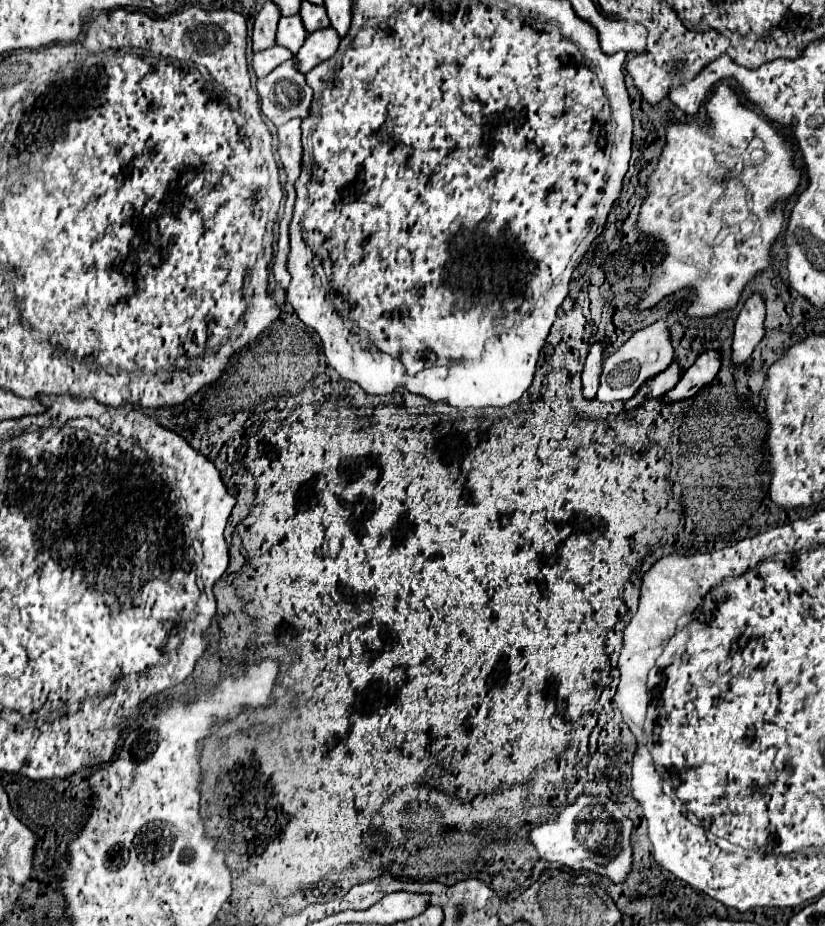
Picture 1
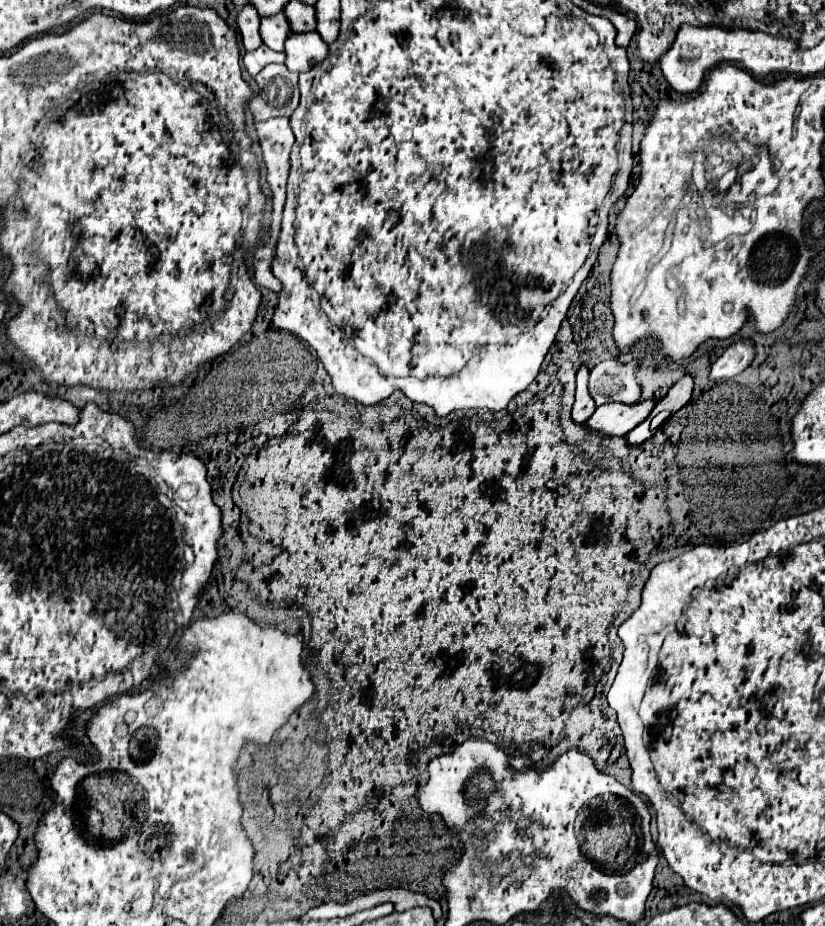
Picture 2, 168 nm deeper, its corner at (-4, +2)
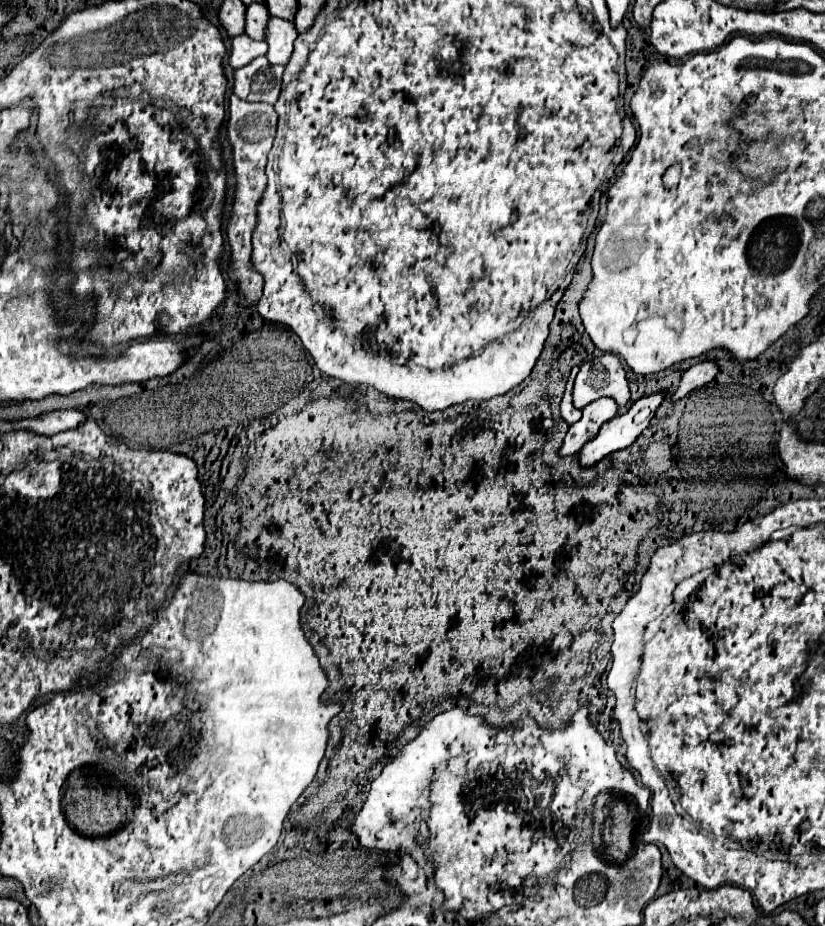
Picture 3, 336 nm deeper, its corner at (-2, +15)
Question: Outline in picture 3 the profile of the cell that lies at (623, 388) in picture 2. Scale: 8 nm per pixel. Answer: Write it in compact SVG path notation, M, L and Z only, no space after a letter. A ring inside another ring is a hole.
M600 354L586 360L574 382L574 408L584 408L588 402L598 398L612 398L622 408L630 400L628 382L624 378L624 368L614 354Z

